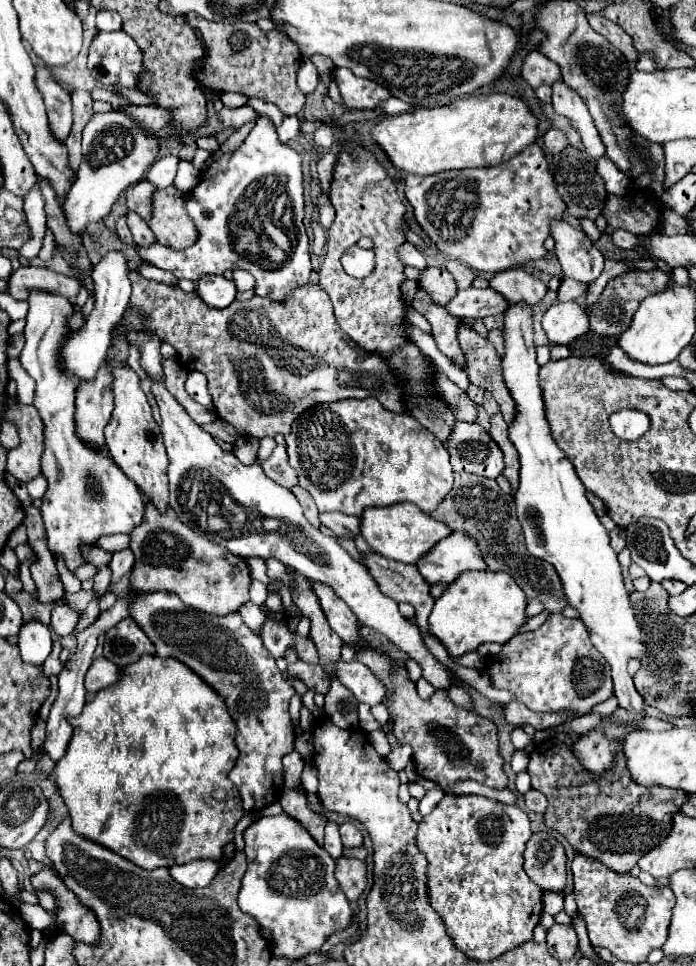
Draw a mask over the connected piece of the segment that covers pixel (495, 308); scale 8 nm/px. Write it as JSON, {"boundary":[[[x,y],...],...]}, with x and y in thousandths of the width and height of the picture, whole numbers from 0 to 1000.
{"boundary":[[[658,299],[655,307],[644,312],[641,322],[658,330],[693,330],[701,326],[721,326],[730,318],[730,312],[710,299]]]}

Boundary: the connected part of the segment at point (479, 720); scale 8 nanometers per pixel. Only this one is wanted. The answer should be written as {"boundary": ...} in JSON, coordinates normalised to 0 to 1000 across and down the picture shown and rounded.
{"boundary":[[[517,672],[511,682],[520,688],[529,688],[529,693],[534,693],[534,697],[552,707],[555,722],[549,728],[560,738],[563,759],[575,771],[592,771],[592,788],[603,804],[618,806],[635,815],[670,806],[681,806],[713,817],[727,815],[730,804],[721,798],[724,788],[716,782],[716,761],[710,746],[652,730],[638,713],[626,715],[618,724],[606,724],[598,717],[598,709],[589,705],[586,695],[580,695],[580,686],[557,680],[557,676],[549,672]]]}

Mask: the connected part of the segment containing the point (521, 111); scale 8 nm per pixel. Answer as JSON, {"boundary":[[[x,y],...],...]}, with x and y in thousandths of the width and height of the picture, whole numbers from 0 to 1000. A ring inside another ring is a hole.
{"boundary":[[[704,96],[704,98],[672,98],[649,105],[638,111],[598,111],[580,119],[555,121],[543,125],[534,134],[534,146],[549,152],[563,171],[580,179],[598,181],[624,181],[649,175],[675,175],[675,173],[701,173],[730,167],[744,160],[750,154],[767,148],[773,138],[773,123],[759,113],[759,109],[730,96]]]}

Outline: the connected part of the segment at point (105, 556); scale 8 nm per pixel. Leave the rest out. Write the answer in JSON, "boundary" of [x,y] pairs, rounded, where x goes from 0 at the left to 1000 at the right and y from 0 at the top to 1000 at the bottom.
{"boundary":[[[124,562],[115,564],[115,575],[118,575],[118,581],[132,583],[132,585],[158,583],[158,579],[161,579],[158,570],[149,570],[149,568],[138,566],[138,564],[124,564]]]}

